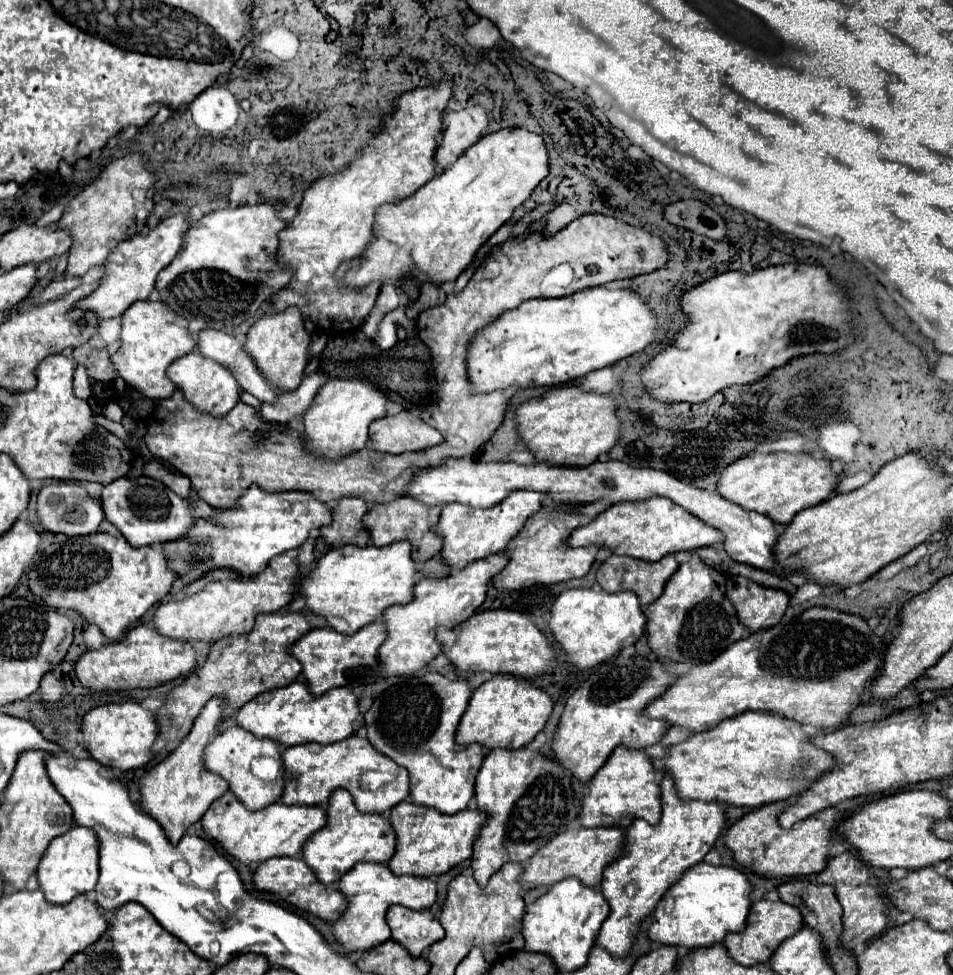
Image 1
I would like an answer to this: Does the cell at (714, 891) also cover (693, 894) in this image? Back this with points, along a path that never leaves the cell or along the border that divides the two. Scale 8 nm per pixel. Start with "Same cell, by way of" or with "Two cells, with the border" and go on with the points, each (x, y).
Same cell, by way of (704, 898)

